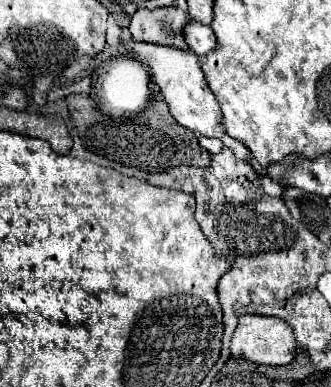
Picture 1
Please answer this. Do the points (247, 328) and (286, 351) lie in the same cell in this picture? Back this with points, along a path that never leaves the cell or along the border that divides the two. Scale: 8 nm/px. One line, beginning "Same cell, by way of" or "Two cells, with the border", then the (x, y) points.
Same cell, by way of (269, 339)

